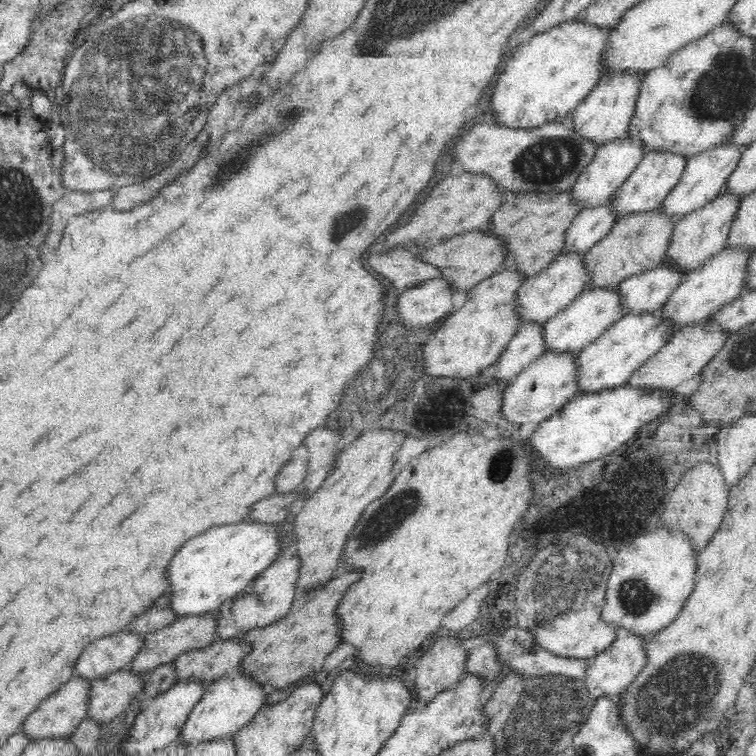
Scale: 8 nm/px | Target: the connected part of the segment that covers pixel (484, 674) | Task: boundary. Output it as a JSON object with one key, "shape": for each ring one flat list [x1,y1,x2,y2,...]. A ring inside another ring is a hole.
{"shape":[[490,642,470,649,466,653,465,674,477,676,483,680,484,686,498,676,502,666,495,659,495,648]]}

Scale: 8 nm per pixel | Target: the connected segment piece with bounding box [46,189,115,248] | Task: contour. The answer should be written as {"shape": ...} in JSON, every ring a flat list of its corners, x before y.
{"shape":[[99,189,91,193,80,190,76,190,76,192,65,190,64,196,52,208,52,218,46,244,54,248,60,242,60,236,65,230,66,223,72,217,83,216,90,211,108,206,114,197,114,193,114,189]]}

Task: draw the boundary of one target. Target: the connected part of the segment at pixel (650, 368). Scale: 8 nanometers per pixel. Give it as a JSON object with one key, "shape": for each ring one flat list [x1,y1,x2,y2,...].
{"shape":[[708,318,695,325,686,326,671,336,670,340,666,341,666,344,662,345,660,350,648,358,638,370,634,370,624,385,635,390,652,392,659,390,670,393,684,380,690,380,702,372,702,368,708,365,709,360,722,348,724,341,729,339,730,336,725,336,721,328,711,324]]}

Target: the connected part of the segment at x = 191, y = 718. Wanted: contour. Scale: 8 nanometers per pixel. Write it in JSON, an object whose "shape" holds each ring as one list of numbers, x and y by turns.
{"shape":[[237,673,208,684,194,703,194,708,188,713,178,741,188,748,206,742,230,739,237,730,250,723,262,705,266,704,268,692,268,689,261,688,253,680]]}

